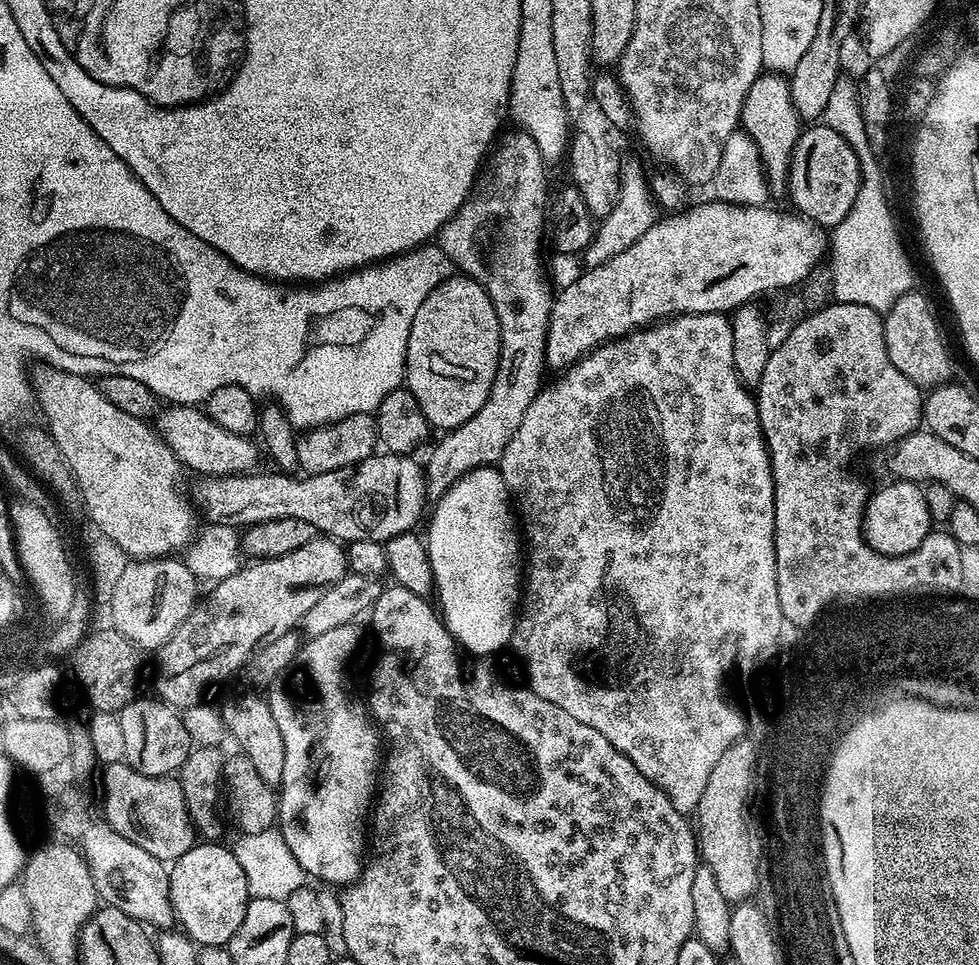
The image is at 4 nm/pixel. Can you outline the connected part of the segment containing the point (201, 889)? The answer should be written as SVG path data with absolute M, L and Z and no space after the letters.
M197 842L182 858L171 861L168 868L168 893L175 919L188 939L197 945L227 945L234 930L242 926L250 899L246 874L238 866L235 851L216 843L220 842Z

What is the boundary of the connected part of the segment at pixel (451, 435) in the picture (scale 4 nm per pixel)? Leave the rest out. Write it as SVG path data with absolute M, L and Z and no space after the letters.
M505 131L495 141L480 175L476 178L475 188L462 207L440 227L438 233L438 246L450 257L453 265L463 275L477 280L486 290L490 302L494 302L494 310L500 323L500 361L482 410L478 410L478 414L474 414L474 418L470 418L462 427L445 431L441 435L444 437L436 445L431 445L432 453L429 454L428 464L426 463L424 468L424 478L427 495L432 498L444 496L446 490L470 470L499 465L510 438L514 438L514 430L518 430L518 425L522 423L522 414L526 414L526 410L540 392L540 375L546 372L544 351L554 292L553 289L548 289L548 280L544 277L543 266L540 265L540 239L546 236L544 207L547 204L549 207L550 204L550 200L547 200L548 176L544 173L546 165L534 138L526 131L515 131Z

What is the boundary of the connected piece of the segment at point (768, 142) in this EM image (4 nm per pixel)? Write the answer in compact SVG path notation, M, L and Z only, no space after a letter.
M762 74L750 86L740 111L739 127L758 146L758 154L764 163L764 177L773 197L785 195L788 187L788 167L792 151L802 131L802 121L790 98L790 86L780 74Z

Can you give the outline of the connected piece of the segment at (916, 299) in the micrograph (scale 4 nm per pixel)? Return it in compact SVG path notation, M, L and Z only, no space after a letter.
M913 290L898 298L894 306L883 313L884 337L890 362L910 378L917 388L931 390L938 384L949 383L952 376L952 360L948 357L948 348L944 345L944 336L940 333L940 324L936 321L936 312L932 304L919 290Z

